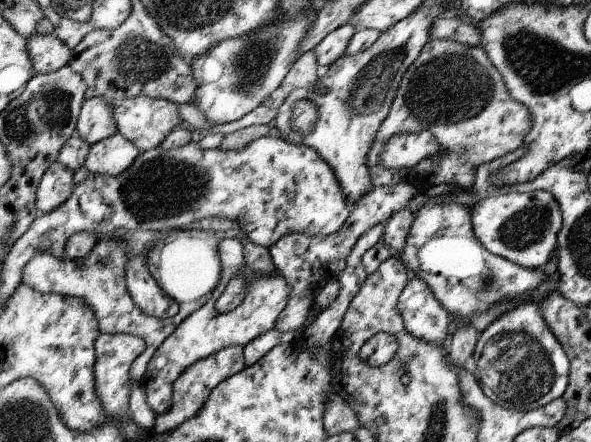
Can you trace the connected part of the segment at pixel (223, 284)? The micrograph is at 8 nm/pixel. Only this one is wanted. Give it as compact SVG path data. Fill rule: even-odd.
M224 238L218 252L222 265L222 277L219 285L212 292L210 299L200 309L191 313L175 330L159 345L154 357L149 361L146 373L140 384L144 386L147 402L151 410L166 414L174 404L174 385L179 375L192 364L206 359L228 346L247 346L253 339L275 327L279 315L286 309L290 297L290 284L277 269L270 276L255 276L247 284L244 301L232 311L220 312L215 306L220 294L226 289L232 278L247 275L247 263L244 245L236 238Z

